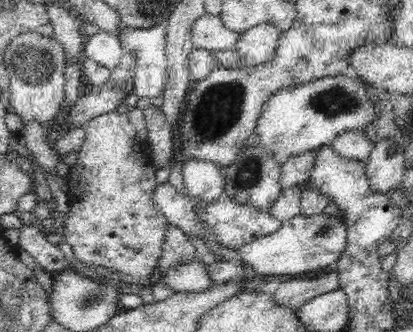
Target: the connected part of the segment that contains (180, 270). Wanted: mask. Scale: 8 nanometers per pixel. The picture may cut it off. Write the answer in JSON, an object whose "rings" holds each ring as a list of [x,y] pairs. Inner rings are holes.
{"rings":[[[197,257],[188,263],[171,265],[164,274],[164,285],[174,293],[177,292],[205,292],[215,285],[207,273],[207,265]]]}

